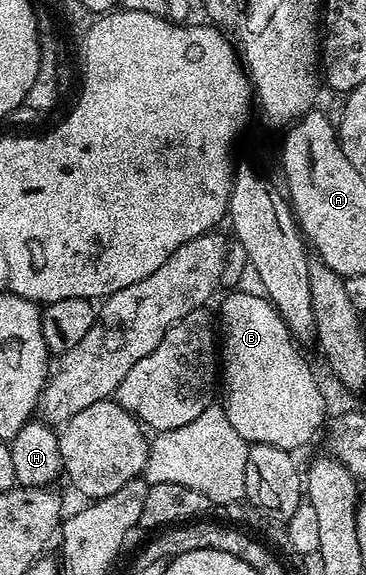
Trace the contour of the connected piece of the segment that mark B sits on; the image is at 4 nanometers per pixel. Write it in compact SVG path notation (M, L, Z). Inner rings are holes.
M231 289L226 292L227 296L223 299L223 304L219 307L219 315L217 311L217 323L221 328L221 391L223 400L221 406L225 414L229 417L229 425L233 425L233 429L237 429L237 433L241 433L241 437L247 444L260 443L261 445L277 445L277 449L285 449L286 451L298 452L298 447L303 447L315 434L324 426L323 423L323 391L319 388L319 383L315 380L315 375L311 372L311 367L307 364L305 356L299 352L300 344L291 335L291 330L287 327L287 323L280 317L279 311L271 304L270 299L262 294L254 295L251 291L243 291L244 289Z

